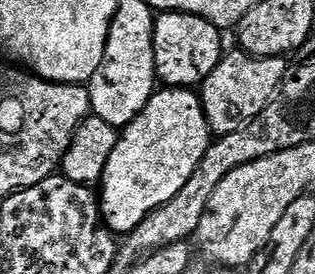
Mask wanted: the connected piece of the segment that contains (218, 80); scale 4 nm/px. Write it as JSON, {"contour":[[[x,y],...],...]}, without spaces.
{"contour":[[[234,49],[231,55],[230,52],[223,54],[216,69],[212,69],[212,73],[200,85],[202,108],[211,132],[215,136],[236,133],[252,122],[282,90],[287,70],[285,58],[255,59],[241,49]]]}

